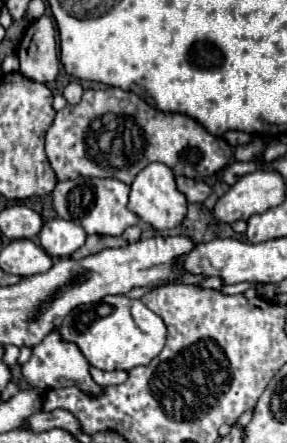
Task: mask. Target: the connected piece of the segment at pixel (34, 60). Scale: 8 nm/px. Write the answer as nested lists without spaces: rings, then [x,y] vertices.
[[[47,16],[29,24],[17,52],[21,60],[21,74],[37,82],[53,82],[59,72],[55,28]]]

